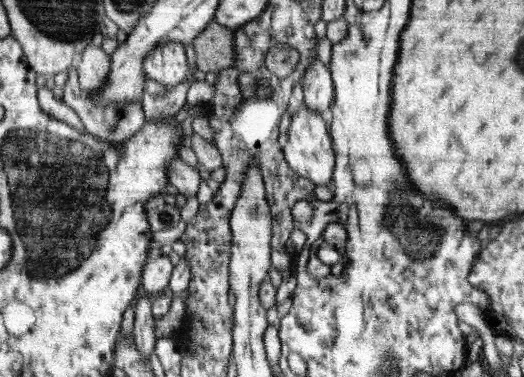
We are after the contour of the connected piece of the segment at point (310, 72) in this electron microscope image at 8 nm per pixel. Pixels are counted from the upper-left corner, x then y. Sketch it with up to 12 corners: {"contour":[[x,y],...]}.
{"contour":[[317,58],[305,71],[304,106],[331,111],[333,80]]}

